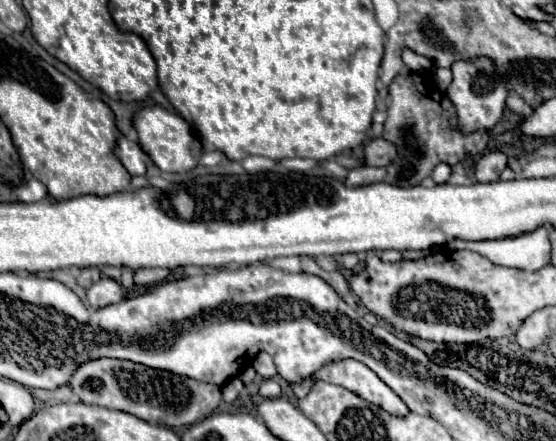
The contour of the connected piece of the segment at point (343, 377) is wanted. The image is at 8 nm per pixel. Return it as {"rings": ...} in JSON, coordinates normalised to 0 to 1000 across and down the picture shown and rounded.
{"rings":[[[619,814],[619,819],[594,823],[594,828],[579,832],[576,841],[568,841],[558,859],[550,859],[536,873],[525,873],[525,887],[532,891],[532,900],[547,900],[568,859],[615,873],[615,878],[629,882],[633,891],[647,896],[651,905],[658,905],[673,918],[683,918],[687,927],[694,927],[705,941],[727,946],[737,937],[730,914],[669,837],[662,837],[655,823],[647,823],[640,814]]]}

